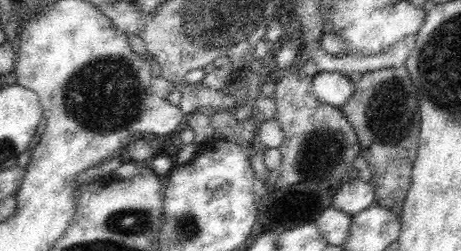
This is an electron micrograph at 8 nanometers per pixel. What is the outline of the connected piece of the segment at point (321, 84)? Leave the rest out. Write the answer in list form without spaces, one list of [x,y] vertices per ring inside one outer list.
[[[322,71],[313,77],[314,96],[318,101],[328,103],[334,107],[342,108],[352,97],[356,84],[348,75],[338,71]]]

